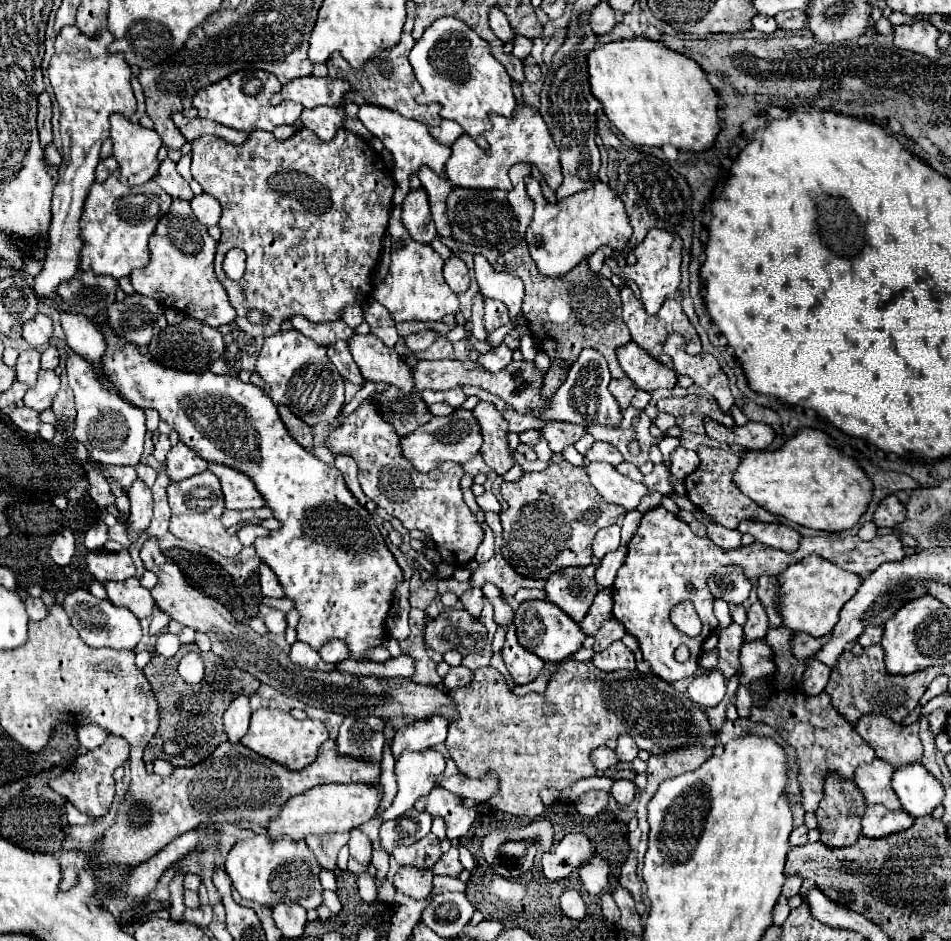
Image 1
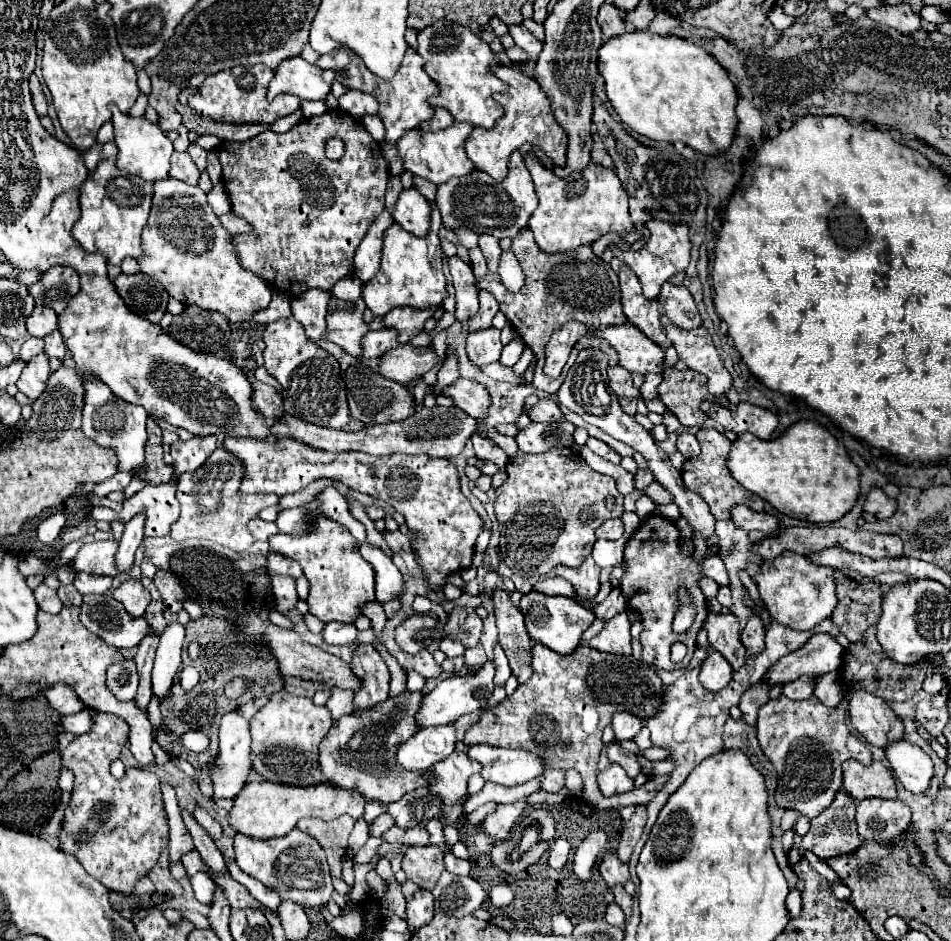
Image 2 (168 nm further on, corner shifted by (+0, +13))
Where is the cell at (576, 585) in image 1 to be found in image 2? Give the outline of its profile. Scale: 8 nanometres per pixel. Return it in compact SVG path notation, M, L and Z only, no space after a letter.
M592 556L586 558L578 568L558 566L556 576L572 582L582 598L594 598L600 590L600 566L594 562Z

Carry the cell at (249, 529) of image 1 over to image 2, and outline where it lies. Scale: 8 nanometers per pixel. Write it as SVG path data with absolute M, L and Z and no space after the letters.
M260 518L252 520L252 522L248 524L248 528L250 528L250 532L252 532L252 536L254 536L256 540L268 540L270 536L274 536L274 534L278 532L278 526L276 526L274 522L264 522L264 520L260 520Z

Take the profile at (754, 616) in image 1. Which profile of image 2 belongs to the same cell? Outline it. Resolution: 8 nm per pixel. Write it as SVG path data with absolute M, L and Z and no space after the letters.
M750 616L746 628L740 634L740 640L748 654L760 654L764 646L764 624L758 616Z

